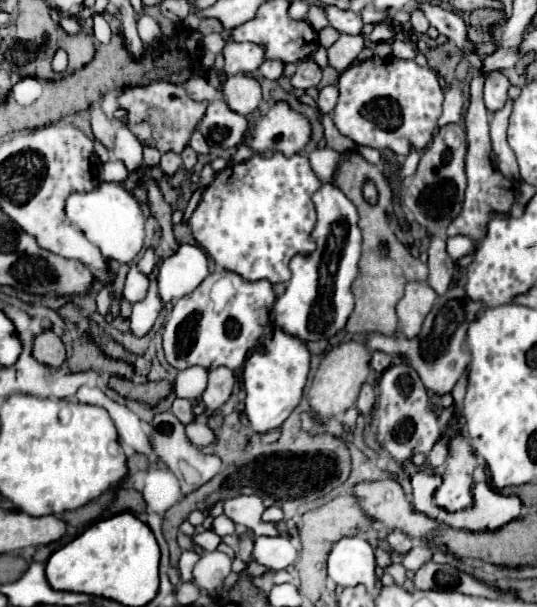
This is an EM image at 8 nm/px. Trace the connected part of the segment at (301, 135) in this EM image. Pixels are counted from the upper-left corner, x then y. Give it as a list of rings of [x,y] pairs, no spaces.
[[[276,103],[274,107],[270,107],[258,121],[258,129],[252,131],[252,139],[248,141],[248,145],[252,149],[258,149],[258,153],[276,153],[282,151],[284,155],[294,155],[300,149],[304,149],[304,145],[310,141],[310,125],[306,121],[304,115],[296,113],[294,109],[290,109],[286,103]]]

